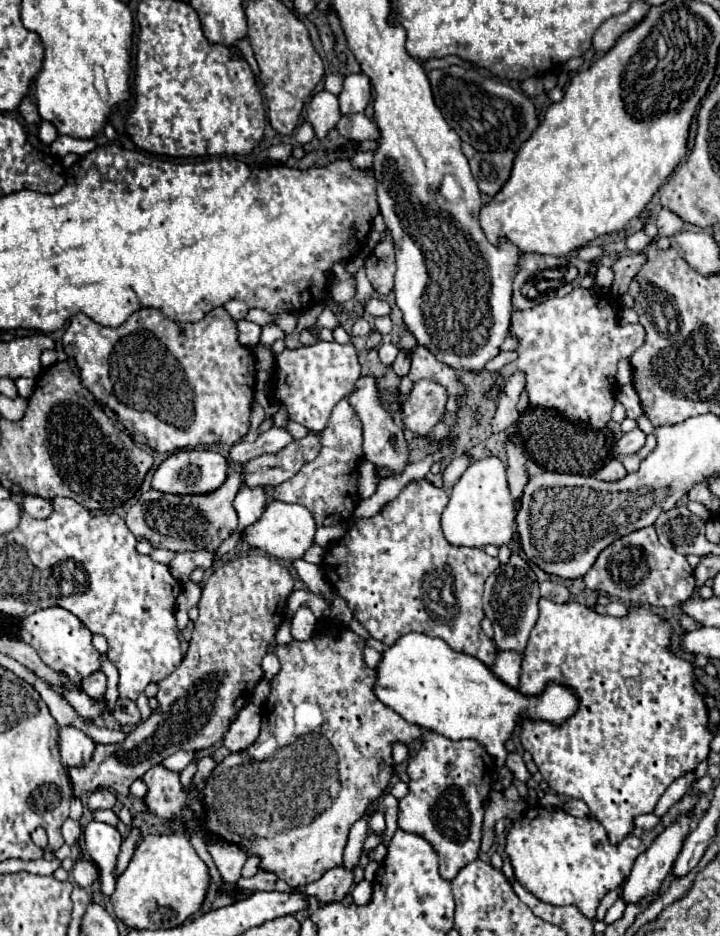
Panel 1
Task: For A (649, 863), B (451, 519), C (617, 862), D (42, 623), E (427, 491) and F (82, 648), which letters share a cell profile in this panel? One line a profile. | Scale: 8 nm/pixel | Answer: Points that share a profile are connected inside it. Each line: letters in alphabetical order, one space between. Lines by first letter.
A
B
C
D F
E

